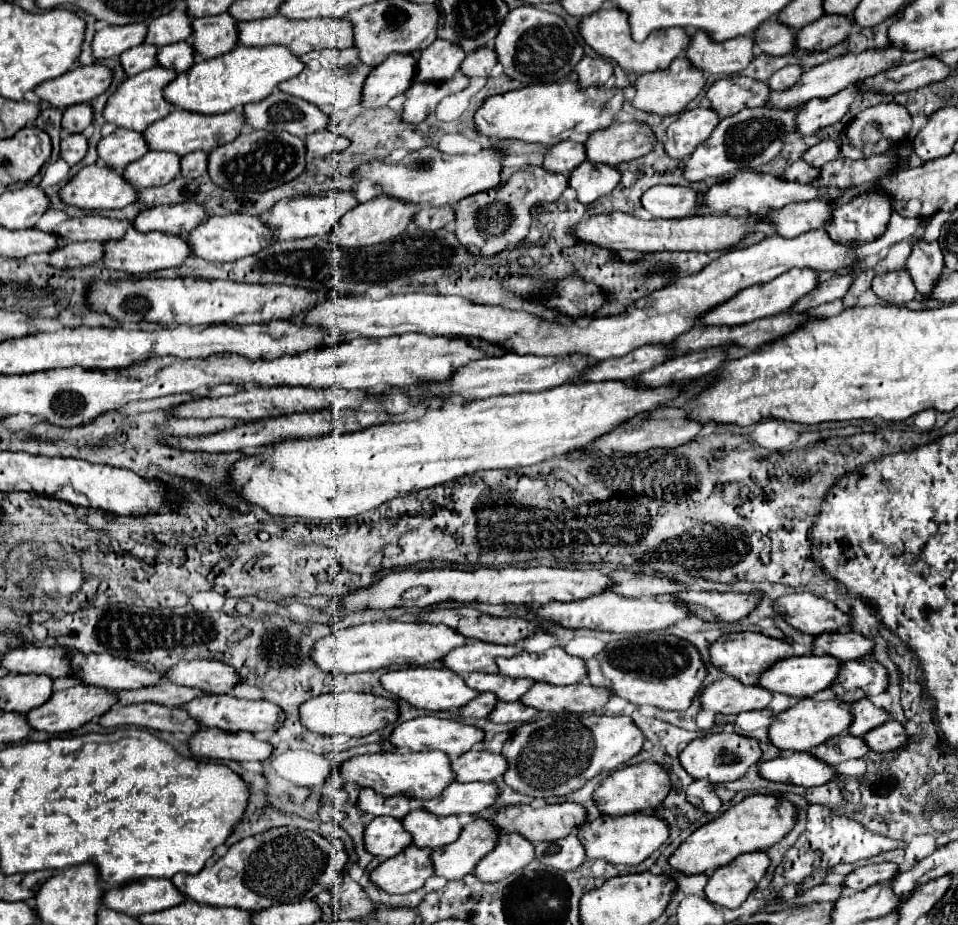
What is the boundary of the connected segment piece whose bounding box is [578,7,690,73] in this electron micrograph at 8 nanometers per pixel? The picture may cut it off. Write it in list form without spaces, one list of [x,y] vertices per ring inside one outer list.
[[[616,7],[600,9],[588,17],[582,17],[578,23],[578,31],[586,45],[590,45],[600,57],[616,61],[624,71],[632,73],[648,73],[648,71],[660,71],[670,65],[672,59],[678,55],[684,55],[686,43],[690,43],[690,35],[684,29],[660,29],[650,33],[642,43],[636,43],[630,35],[630,25],[624,11],[618,11]]]

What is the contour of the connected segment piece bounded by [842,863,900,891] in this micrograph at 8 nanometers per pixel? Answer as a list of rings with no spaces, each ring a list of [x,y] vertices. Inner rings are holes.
[[[878,863],[878,865],[864,865],[854,869],[850,875],[846,875],[846,879],[842,883],[846,883],[846,887],[854,889],[854,891],[862,891],[870,885],[876,883],[884,883],[886,879],[892,879],[898,873],[898,865],[896,863]]]

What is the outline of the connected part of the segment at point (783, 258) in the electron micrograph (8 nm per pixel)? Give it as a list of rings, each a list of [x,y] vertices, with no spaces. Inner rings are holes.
[[[814,229],[794,239],[772,235],[746,249],[732,249],[730,253],[714,259],[700,273],[690,277],[678,277],[674,283],[632,303],[626,313],[614,317],[598,317],[588,327],[578,327],[578,325],[564,327],[558,323],[538,319],[524,311],[510,311],[492,305],[474,305],[462,297],[428,295],[428,293],[388,295],[380,301],[372,301],[368,295],[328,299],[322,305],[306,311],[300,317],[300,321],[318,323],[326,327],[326,331],[338,329],[346,337],[358,337],[358,335],[390,337],[402,333],[480,335],[484,339],[494,339],[494,343],[506,343],[506,347],[510,347],[510,351],[514,353],[532,353],[532,355],[584,353],[590,355],[590,359],[602,361],[608,357],[622,357],[646,343],[660,343],[660,341],[672,343],[674,339],[678,339],[678,335],[690,331],[690,327],[696,325],[698,315],[702,315],[706,307],[724,303],[738,291],[756,283],[772,281],[774,277],[794,267],[798,269],[808,267],[814,271],[836,271],[840,267],[852,265],[854,261],[856,261],[854,249],[842,247],[832,239],[826,239],[824,229]],[[536,323],[544,323],[544,325],[536,325]]]

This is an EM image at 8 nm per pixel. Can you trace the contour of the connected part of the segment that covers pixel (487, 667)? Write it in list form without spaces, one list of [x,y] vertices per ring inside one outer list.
[[[474,641],[472,645],[456,647],[450,651],[444,659],[442,665],[458,675],[482,671],[482,673],[498,673],[498,667],[494,663],[496,657],[510,657],[520,653],[512,645],[494,645],[494,643],[484,643],[484,641]]]

